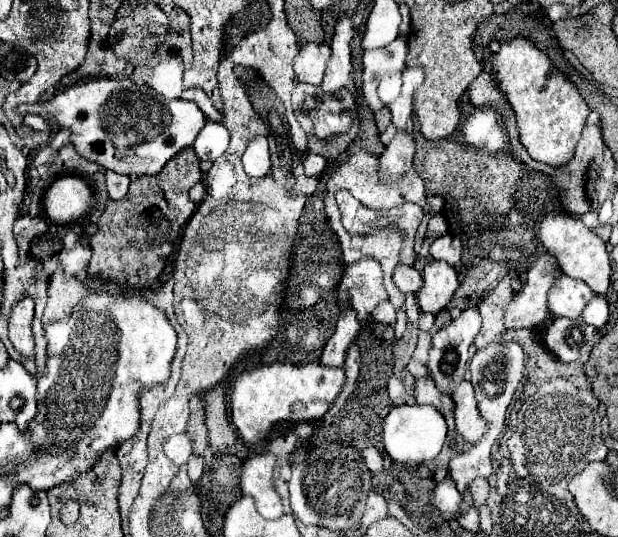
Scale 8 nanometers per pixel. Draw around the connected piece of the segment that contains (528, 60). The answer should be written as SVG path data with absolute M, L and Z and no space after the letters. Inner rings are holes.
M516 37L502 43L500 51L492 55L492 69L496 73L500 91L514 109L520 143L530 157L552 167L566 165L574 157L576 143L580 141L582 127L590 113L590 107L582 99L576 85L572 85L564 73L552 67L548 55L526 37ZM528 123L536 127L528 131Z

